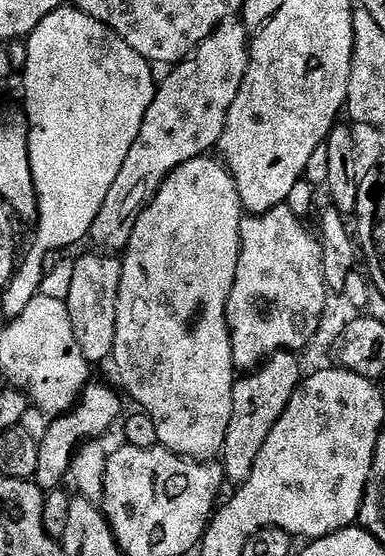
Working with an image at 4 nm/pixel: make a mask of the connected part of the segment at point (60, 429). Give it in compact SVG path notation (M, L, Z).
M90 382L85 387L78 405L63 416L55 417L44 436L41 435L38 470L34 482L46 494L57 491L63 478L71 469L72 459L77 448L86 441L98 440L121 419L123 410L119 396L104 384Z

